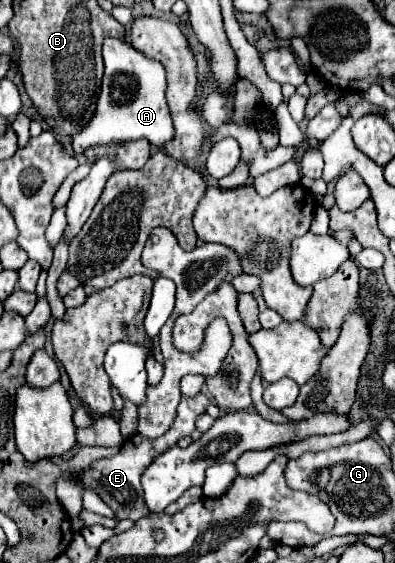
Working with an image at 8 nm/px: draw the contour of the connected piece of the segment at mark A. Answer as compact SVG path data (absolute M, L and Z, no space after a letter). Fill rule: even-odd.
M107 38L103 42L103 60L105 60L105 76L103 76L101 92L99 92L99 98L95 104L95 112L93 112L91 120L85 124L85 128L73 136L74 152L83 154L83 150L87 146L107 144L113 140L125 142L125 140L139 140L139 138L149 140L157 148L163 148L175 136L173 120L171 120L167 100L165 100L167 82L165 82L163 66L159 62L139 54L129 42L115 40L115 38ZM117 74L129 74L137 80L135 98L129 104L111 102L111 82L113 82L113 76L117 76Z

